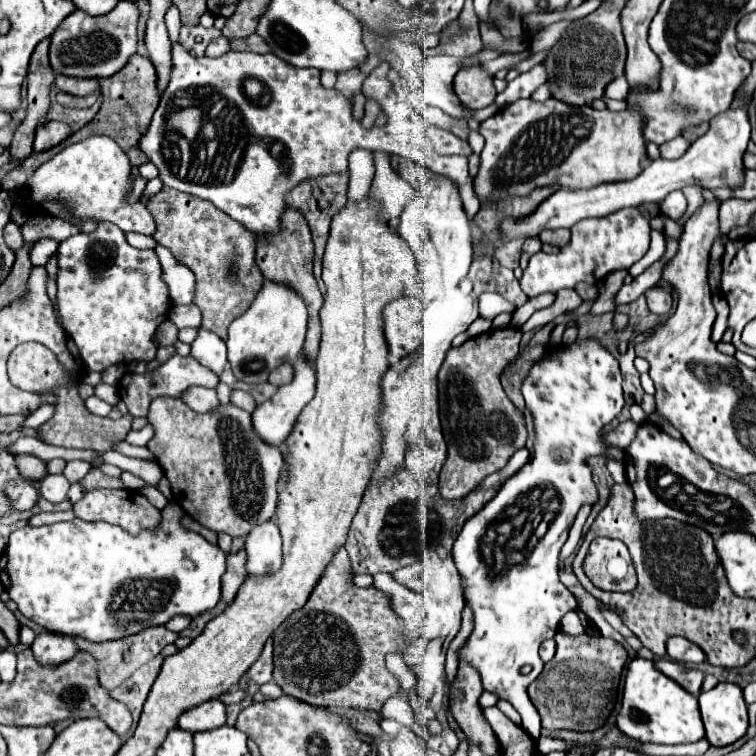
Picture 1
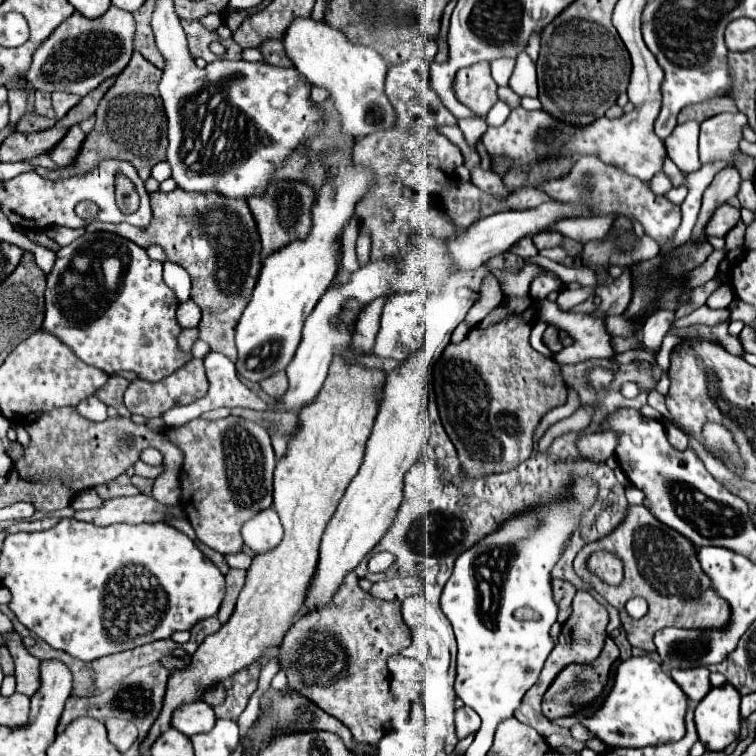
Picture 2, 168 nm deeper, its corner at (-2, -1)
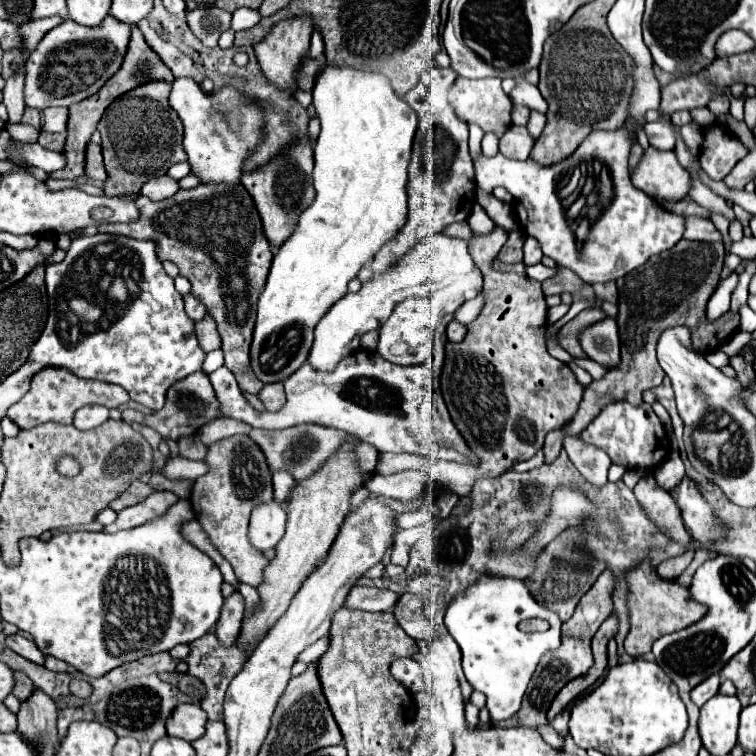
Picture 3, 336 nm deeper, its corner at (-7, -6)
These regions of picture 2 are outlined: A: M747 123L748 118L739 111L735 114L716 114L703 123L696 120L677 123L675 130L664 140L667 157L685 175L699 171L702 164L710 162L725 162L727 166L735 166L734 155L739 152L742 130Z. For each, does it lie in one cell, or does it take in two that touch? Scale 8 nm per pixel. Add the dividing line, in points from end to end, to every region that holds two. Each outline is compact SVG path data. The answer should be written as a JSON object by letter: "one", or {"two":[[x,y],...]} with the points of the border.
{"A":{"two":[[701,123],[698,129],[698,157],[702,163]]}}

